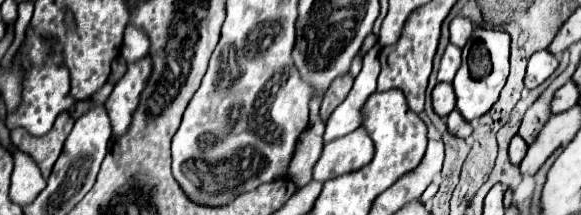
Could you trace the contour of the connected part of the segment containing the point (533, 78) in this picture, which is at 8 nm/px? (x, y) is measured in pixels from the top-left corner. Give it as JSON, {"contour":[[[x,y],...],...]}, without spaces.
{"contour":[[[539,50],[535,52],[531,58],[529,58],[529,64],[527,64],[527,74],[525,74],[525,86],[529,90],[537,88],[539,84],[543,84],[557,68],[559,60],[557,56],[553,56],[551,52],[547,50]]]}

